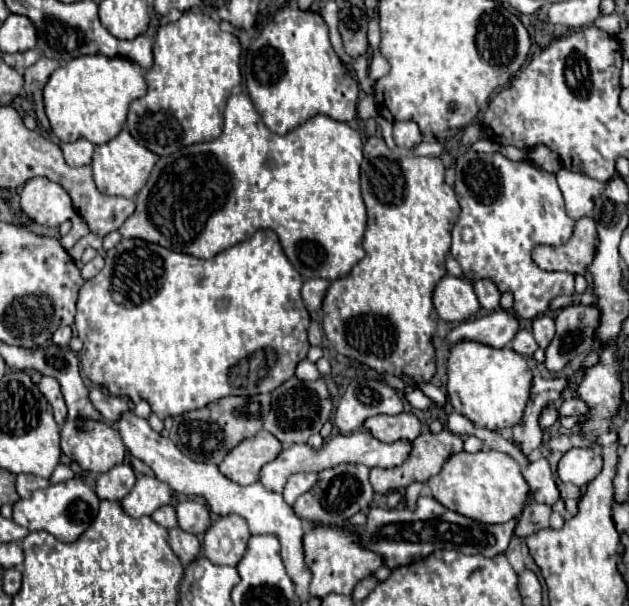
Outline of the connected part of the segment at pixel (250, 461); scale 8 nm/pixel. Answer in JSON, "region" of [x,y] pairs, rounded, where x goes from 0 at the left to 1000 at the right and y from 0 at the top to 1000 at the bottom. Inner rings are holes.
{"region":[[[415,710],[399,726],[386,726],[380,736],[374,736],[348,766],[351,782],[358,782],[364,792],[393,802],[412,792],[412,772],[424,762],[431,762],[447,746],[447,733],[434,716]]]}

